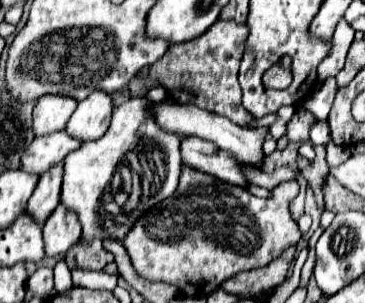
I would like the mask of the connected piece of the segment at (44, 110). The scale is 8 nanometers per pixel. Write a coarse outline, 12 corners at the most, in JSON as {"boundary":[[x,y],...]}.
{"boundary":[[41,96],[33,112],[35,136],[65,130],[77,102]]}

